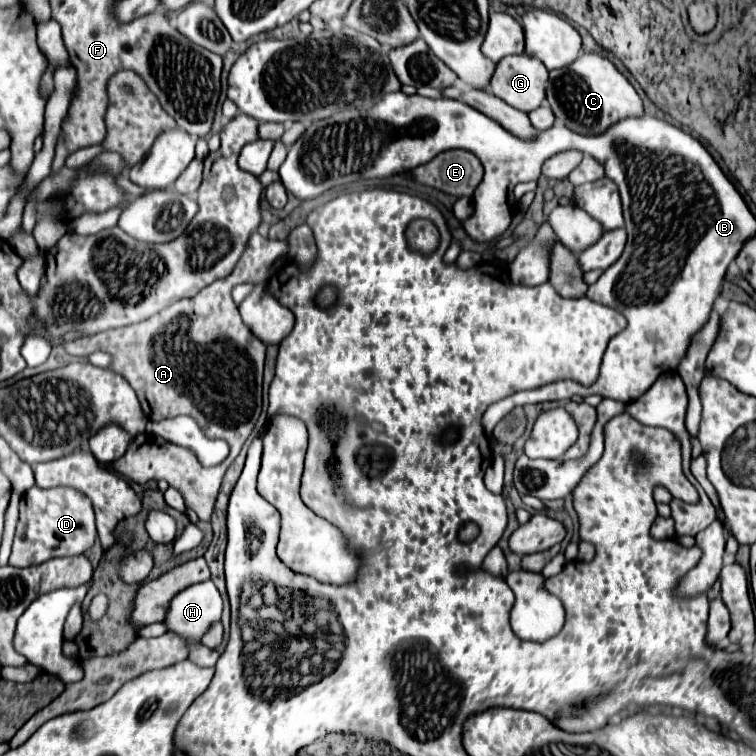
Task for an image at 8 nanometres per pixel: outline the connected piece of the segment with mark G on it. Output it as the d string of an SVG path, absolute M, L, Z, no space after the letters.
M522 53L516 57L504 57L496 65L490 89L510 107L530 113L544 101L546 83L548 69L544 67L544 63Z

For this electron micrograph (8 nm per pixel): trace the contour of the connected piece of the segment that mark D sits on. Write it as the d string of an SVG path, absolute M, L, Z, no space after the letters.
M32 487L20 499L20 521L12 545L10 565L28 567L40 565L52 557L68 557L86 553L96 541L94 511L90 499L72 487L40 489Z

